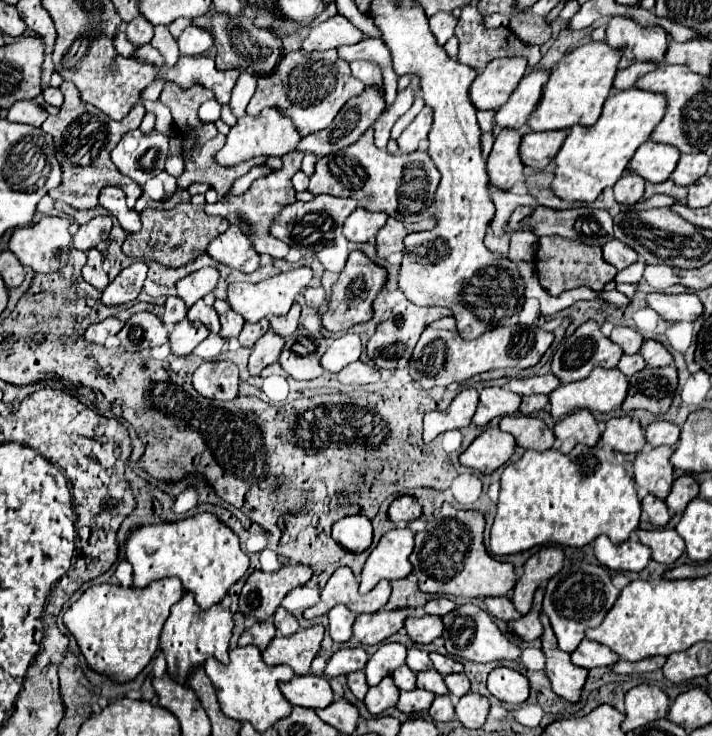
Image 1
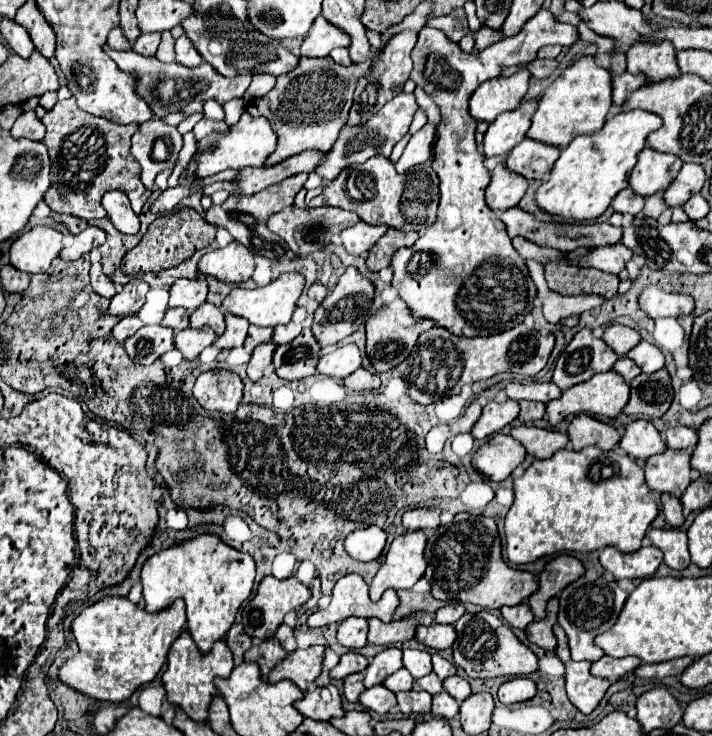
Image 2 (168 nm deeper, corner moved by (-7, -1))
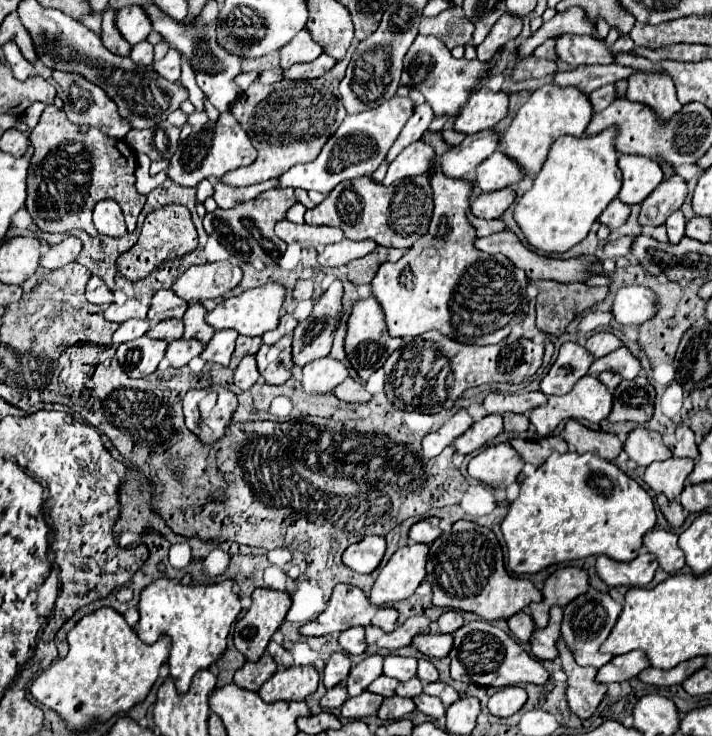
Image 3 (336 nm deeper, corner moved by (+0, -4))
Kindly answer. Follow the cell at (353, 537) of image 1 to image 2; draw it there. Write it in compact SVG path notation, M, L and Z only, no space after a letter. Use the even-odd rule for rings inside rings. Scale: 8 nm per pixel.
M368 526L364 530L354 530L344 540L346 552L352 558L362 560L362 562L376 560L380 556L380 552L384 550L384 544L386 544L386 534L378 526Z

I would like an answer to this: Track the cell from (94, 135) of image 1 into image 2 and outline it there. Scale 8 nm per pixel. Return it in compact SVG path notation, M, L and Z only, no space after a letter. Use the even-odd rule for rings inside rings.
M74 96L58 102L42 118L42 122L46 124L44 144L48 144L48 154L52 160L52 188L44 194L44 200L54 212L74 214L84 220L104 218L106 210L100 204L104 192L122 190L128 194L132 210L140 214L142 206L150 198L150 190L146 190L140 182L140 168L136 168L136 162L128 152L130 138L140 124L122 126L82 112Z

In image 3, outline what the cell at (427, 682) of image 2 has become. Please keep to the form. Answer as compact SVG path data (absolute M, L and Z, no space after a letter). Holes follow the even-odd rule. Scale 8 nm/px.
M413 677L413 679L405 681L405 683L399 683L399 685L397 685L397 691L409 691L409 693L405 693L405 695L401 695L401 697L413 698L417 695L421 695L423 686L417 677Z

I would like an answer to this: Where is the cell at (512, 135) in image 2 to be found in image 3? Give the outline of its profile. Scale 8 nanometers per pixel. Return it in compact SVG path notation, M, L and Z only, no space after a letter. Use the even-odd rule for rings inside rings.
M491 129L467 135L463 143L441 155L441 171L447 177L461 179L465 173L475 171L477 163L481 163L481 159L487 159L497 149L497 143L499 135Z

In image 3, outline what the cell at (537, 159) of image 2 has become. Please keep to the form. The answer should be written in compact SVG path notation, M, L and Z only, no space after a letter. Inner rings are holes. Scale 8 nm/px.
M495 151L477 167L475 179L471 183L481 193L489 193L489 191L505 189L523 177L525 175L521 175L521 169L517 167L517 163L511 163L507 155L501 155L501 151Z

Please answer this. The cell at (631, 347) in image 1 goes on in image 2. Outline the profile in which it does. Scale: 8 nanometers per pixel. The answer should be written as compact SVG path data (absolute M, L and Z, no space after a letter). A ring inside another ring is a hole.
M612 324L612 326L608 326L608 330L604 332L602 340L604 340L614 352L618 352L618 356L626 356L642 338L640 338L638 330L632 330L632 328L628 328L628 326Z

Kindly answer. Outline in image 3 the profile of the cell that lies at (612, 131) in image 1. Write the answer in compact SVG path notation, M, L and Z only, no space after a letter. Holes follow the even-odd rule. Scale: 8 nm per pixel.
M607 129L589 139L561 137L551 145L533 187L513 209L513 219L533 249L545 251L547 255L569 251L587 237L591 225L617 197L621 189L621 169L617 167L619 153L613 151L613 139L615 131Z

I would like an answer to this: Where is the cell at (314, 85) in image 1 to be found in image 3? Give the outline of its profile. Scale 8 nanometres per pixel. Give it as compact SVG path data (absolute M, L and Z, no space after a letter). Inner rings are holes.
M356 43L349 47L347 55L337 61L337 65L325 77L319 79L297 83L283 79L269 85L267 93L263 91L263 85L259 81L251 83L251 87L243 91L231 105L231 113L241 123L243 131L249 135L253 147L257 149L257 159L249 167L229 171L219 181L231 187L247 187L267 179L275 179L297 163L313 161L321 153L325 141L337 131L337 127L347 115L339 99L337 87L345 77L345 69L355 49Z

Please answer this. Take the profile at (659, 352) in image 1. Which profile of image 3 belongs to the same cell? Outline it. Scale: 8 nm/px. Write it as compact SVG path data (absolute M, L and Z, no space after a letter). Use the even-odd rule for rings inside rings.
M619 347L617 351L601 357L601 359L595 359L587 371L587 375L593 375L597 377L599 373L603 371L613 371L613 373L619 373L623 379L635 379L643 369L639 365L639 361L629 353L629 349L625 347Z

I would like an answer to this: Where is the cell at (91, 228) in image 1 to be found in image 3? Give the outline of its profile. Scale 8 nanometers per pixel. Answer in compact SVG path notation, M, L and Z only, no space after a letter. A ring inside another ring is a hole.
M67 237L63 243L53 245L41 257L41 267L45 269L59 269L67 263L73 263L81 251L81 241L77 237Z

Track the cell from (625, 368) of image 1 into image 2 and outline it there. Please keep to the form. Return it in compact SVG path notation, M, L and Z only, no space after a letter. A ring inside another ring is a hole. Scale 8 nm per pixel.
M620 358L620 360L614 364L614 370L616 370L618 374L622 374L622 376L626 378L626 382L630 382L632 378L636 378L636 376L642 372L630 358Z

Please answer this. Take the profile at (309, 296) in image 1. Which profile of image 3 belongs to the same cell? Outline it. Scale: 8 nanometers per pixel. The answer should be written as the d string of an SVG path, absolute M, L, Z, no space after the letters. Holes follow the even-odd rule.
M299 279L299 281L295 283L295 289L293 289L293 297L295 297L297 301L301 301L301 299L309 299L309 297L311 297L311 293L313 293L313 281L305 281L305 279Z

